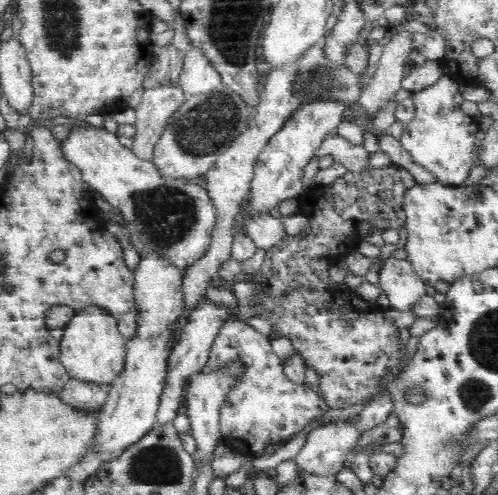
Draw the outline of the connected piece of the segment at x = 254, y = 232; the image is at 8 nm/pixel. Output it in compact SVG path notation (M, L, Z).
M270 213L253 216L247 222L247 235L256 243L257 248L264 249L264 252L268 252L273 246L279 246L288 236L285 224Z

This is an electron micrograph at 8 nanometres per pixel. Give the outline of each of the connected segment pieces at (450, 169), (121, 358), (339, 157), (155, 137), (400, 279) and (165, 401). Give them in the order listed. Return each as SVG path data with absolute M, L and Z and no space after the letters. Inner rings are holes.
M443 74L436 84L413 93L411 98L414 103L415 115L412 121L403 128L400 139L403 149L409 152L414 163L433 173L438 182L453 186L461 185L468 178L472 167L475 166L474 148L478 149L479 146L474 142L476 142L476 132L481 132L477 119L467 115L461 108L463 102L461 86L455 78Z
M86 307L76 310L72 320L66 324L60 344L60 361L71 379L109 387L114 384L114 380L118 380L126 366L128 341L122 337L117 323L104 308Z
M338 134L326 135L324 142L314 154L318 158L328 155L331 155L335 162L346 166L352 173L361 173L374 169L368 165L368 160L371 160L370 152L366 152L362 145L351 144Z
M162 84L143 89L141 101L135 109L135 140L131 148L142 160L153 160L158 143L169 118L186 102L187 95L177 84Z
M390 255L379 268L379 284L389 300L389 308L397 311L410 311L417 300L426 295L426 284L407 259Z
M208 299L203 300L189 315L187 323L184 325L182 338L176 346L171 350L168 358L168 371L162 395L160 396L160 405L157 411L158 425L173 423L174 418L179 412L186 407L187 392L186 388L189 384L189 378L193 374L200 373L209 360L211 347L218 335L219 329L228 321L228 310L218 307Z

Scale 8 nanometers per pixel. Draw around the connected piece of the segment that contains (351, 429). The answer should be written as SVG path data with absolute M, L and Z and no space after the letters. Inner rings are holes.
M336 421L315 428L294 457L299 476L336 476L351 458L358 429L348 421Z

